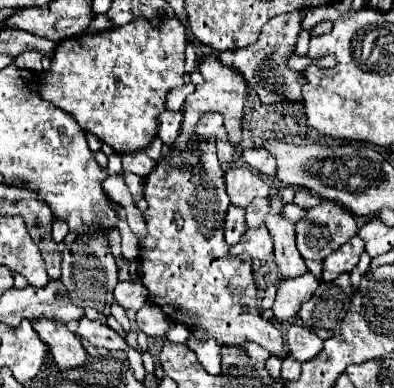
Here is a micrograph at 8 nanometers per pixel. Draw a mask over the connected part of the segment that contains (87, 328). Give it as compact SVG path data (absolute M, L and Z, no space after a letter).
M82 318L76 334L78 334L78 338L88 340L94 346L102 346L108 350L128 350L128 344L114 330L110 330L106 324L102 324L98 320Z

